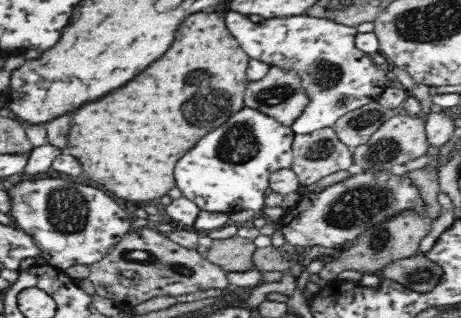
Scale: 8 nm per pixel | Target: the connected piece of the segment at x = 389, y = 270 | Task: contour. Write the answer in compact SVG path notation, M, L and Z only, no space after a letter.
M421 252L415 257L389 261L378 275L420 293L432 291L440 281L439 265L427 260Z

